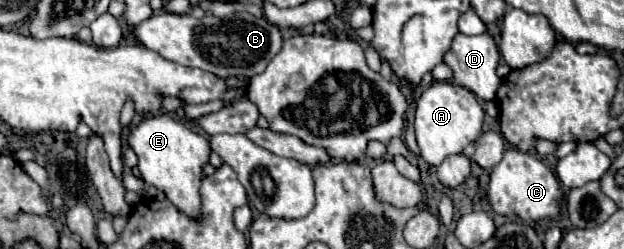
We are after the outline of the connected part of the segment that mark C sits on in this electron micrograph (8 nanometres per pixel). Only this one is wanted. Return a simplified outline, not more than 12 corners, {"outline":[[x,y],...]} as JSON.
{"outline":[[508,150],[490,174],[502,216],[556,220],[562,190],[536,156]]}

